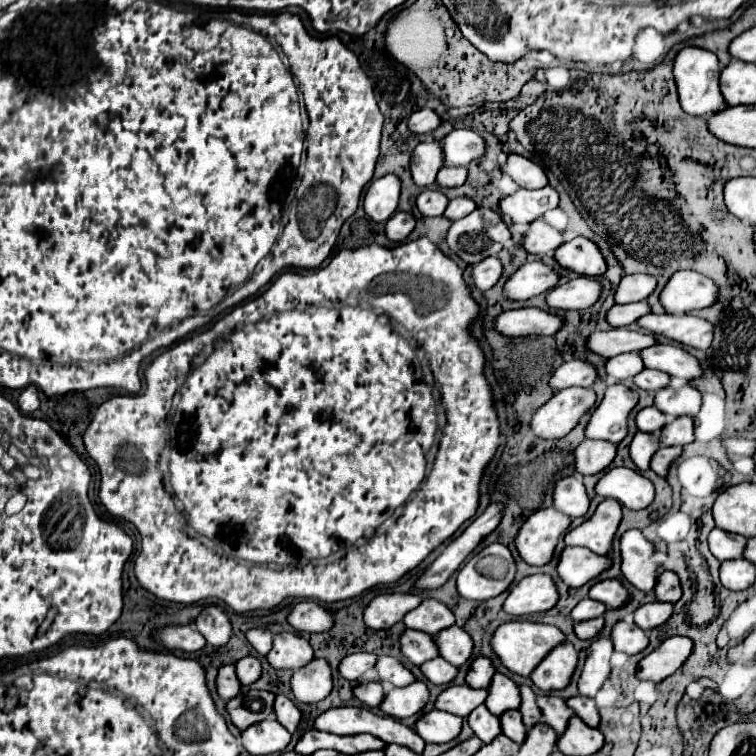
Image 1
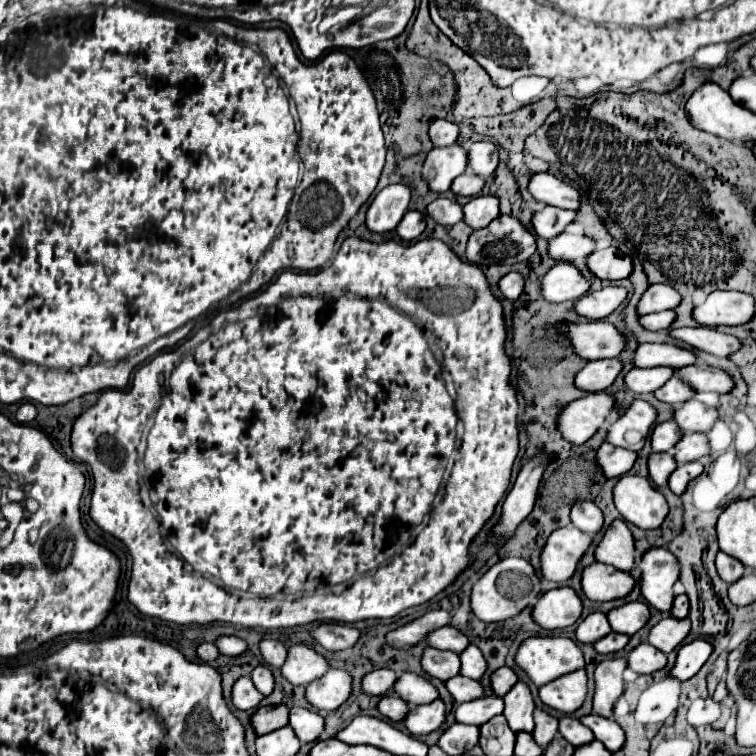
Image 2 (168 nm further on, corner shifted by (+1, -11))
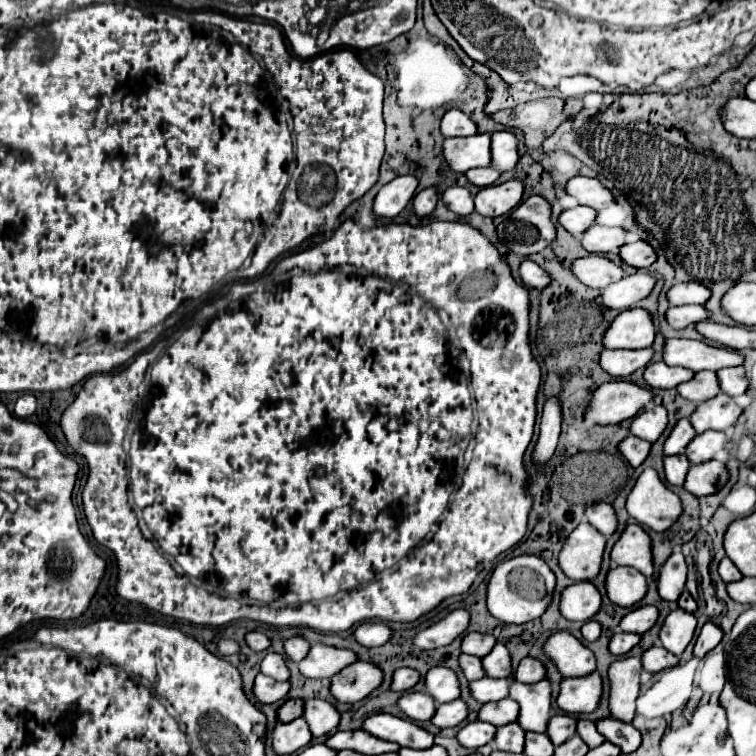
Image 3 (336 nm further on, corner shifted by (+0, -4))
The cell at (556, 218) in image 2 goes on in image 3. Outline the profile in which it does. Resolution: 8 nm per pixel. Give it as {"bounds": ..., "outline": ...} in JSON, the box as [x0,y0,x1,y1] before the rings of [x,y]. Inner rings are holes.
{"bounds":[559,207,595,237],"outline":[[[573,207],[565,209],[559,215],[559,225],[565,227],[573,237],[581,237],[583,229],[587,229],[595,219],[595,209],[591,207]]]}

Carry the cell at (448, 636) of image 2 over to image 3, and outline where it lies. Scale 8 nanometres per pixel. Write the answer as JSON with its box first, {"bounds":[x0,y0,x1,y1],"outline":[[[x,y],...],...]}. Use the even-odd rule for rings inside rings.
{"bounds":[461,631,495,657],"outline":[[[477,631],[465,633],[463,639],[461,639],[461,651],[469,653],[469,655],[477,655],[477,657],[487,655],[487,651],[491,651],[493,645],[495,645],[493,635],[483,635],[483,633],[477,633]]]}

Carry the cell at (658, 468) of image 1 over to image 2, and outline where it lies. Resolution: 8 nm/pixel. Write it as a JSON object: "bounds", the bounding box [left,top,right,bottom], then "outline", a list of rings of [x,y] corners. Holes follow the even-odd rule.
{"bounds":[668,462,704,496],"outline":[[[702,462],[682,464],[682,466],[678,466],[678,468],[674,470],[674,474],[670,476],[670,484],[668,484],[668,486],[670,486],[670,490],[672,490],[674,494],[682,496],[682,494],[686,492],[688,484],[690,484],[694,478],[698,478],[702,472],[704,472]]]}

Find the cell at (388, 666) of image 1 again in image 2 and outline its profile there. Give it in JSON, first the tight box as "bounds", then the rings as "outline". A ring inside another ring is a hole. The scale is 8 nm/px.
{"bounds":[394,672,440,706],"outline":[[[404,672],[398,676],[398,680],[394,684],[394,692],[408,704],[418,704],[418,706],[440,698],[440,692],[436,690],[436,686],[432,684],[430,678],[418,676],[412,672]]]}

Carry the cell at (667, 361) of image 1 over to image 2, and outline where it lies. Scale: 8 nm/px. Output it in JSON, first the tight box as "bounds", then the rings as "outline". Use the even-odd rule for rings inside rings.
{"bounds":[676,364,734,394],"outline":[[[698,364],[698,366],[686,366],[682,370],[676,370],[676,376],[682,376],[694,390],[698,392],[720,392],[728,394],[734,390],[734,380],[732,376],[716,366],[708,364]]]}

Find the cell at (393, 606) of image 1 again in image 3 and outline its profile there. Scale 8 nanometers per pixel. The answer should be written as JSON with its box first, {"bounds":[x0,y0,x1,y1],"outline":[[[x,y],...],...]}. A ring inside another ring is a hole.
{"bounds":[413,609,469,649],"outline":[[[455,609],[447,613],[441,621],[419,631],[413,637],[413,645],[419,649],[435,649],[447,645],[455,637],[461,637],[467,631],[467,625],[469,625],[469,613],[465,609]]]}

